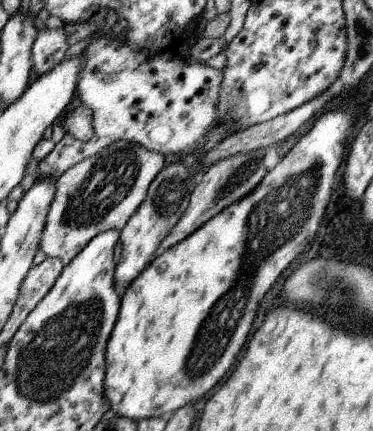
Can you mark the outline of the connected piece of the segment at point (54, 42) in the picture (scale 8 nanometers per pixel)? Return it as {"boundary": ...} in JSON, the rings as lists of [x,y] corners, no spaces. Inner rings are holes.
{"boundary":[[[40,24],[32,46],[33,76],[42,77],[54,71],[61,64],[70,46],[64,28],[48,29]]]}

